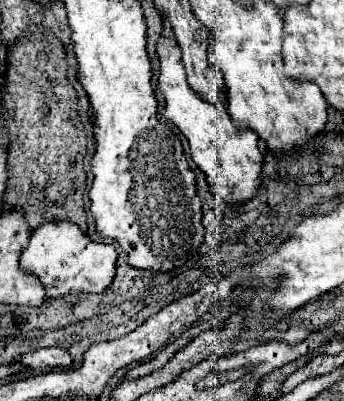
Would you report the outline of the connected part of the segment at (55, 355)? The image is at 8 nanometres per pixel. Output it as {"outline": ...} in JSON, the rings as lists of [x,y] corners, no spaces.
{"outline":[[[46,347],[22,355],[22,365],[32,371],[66,371],[72,367],[72,357],[62,347]]]}

